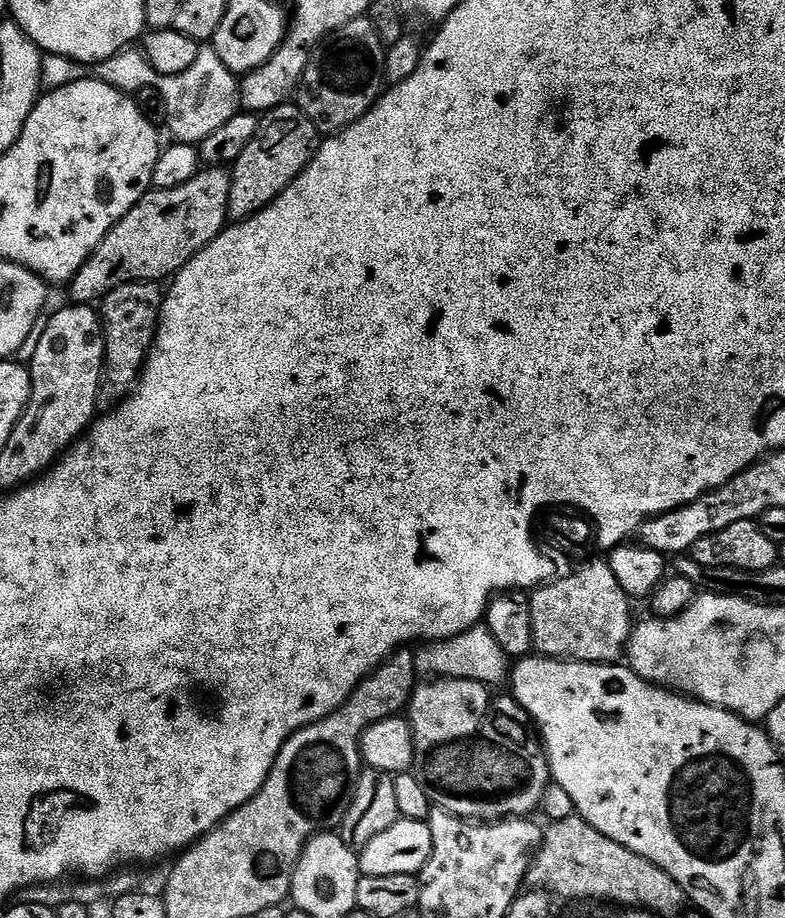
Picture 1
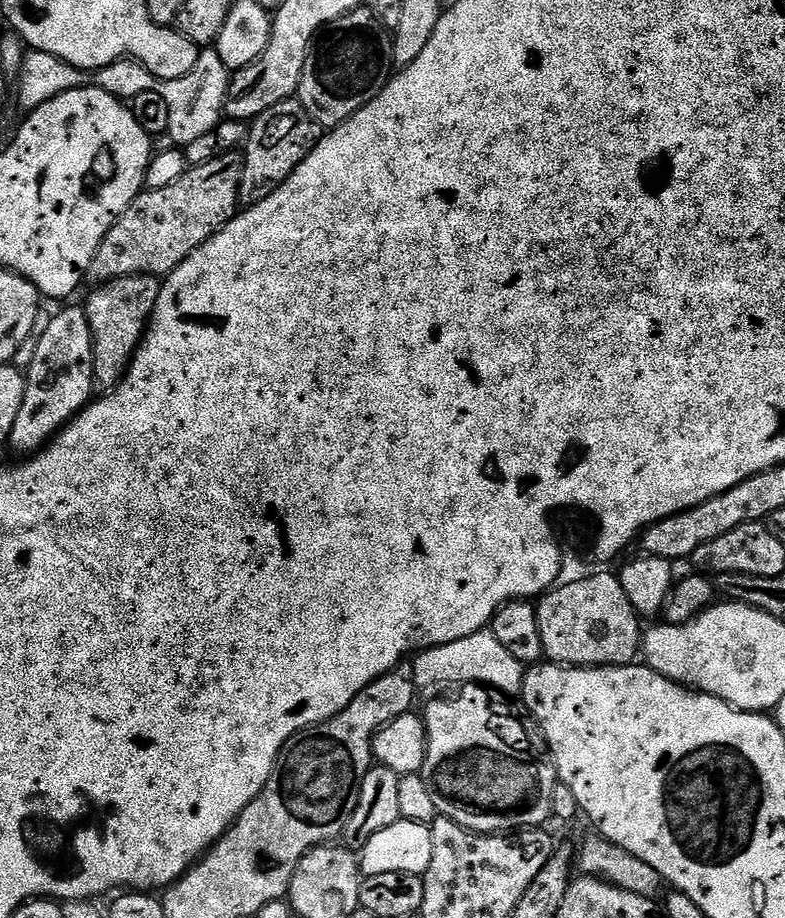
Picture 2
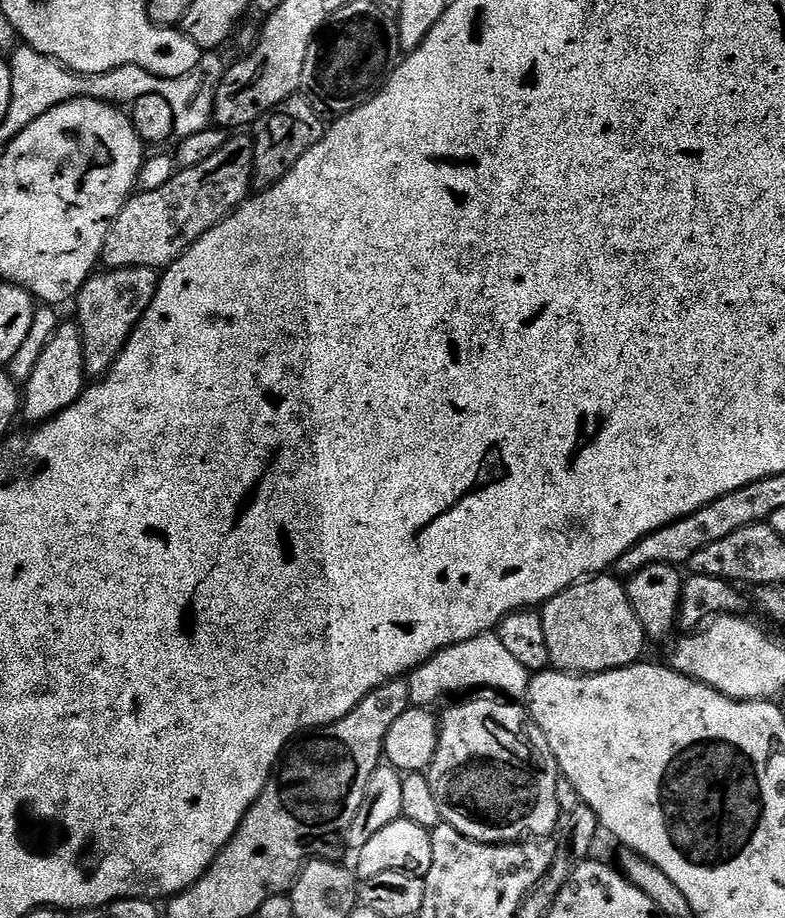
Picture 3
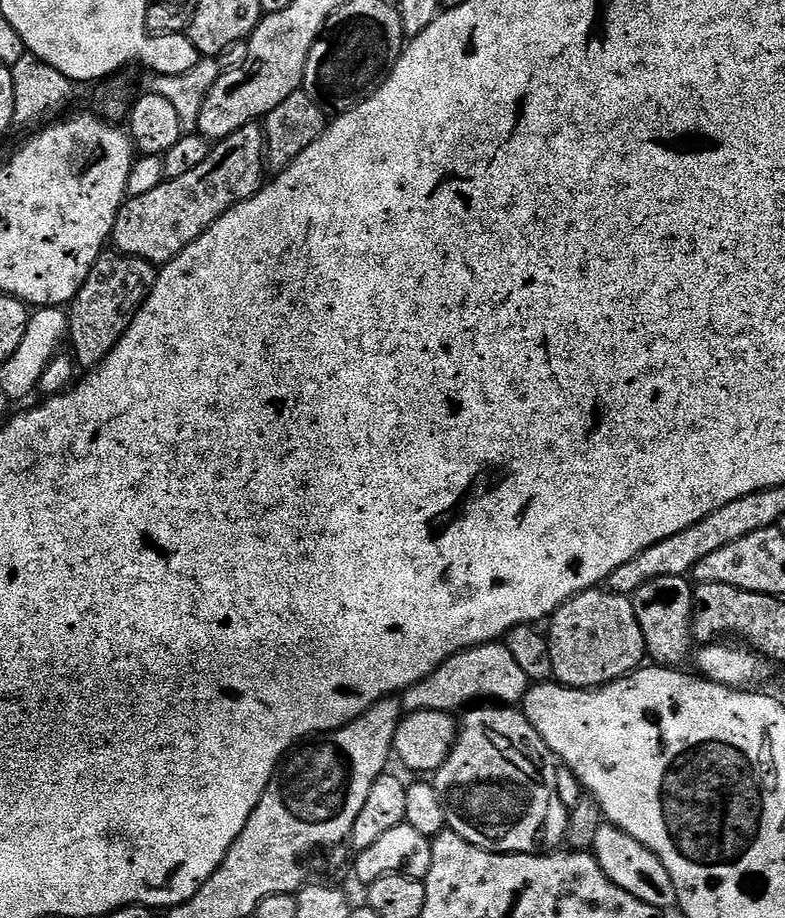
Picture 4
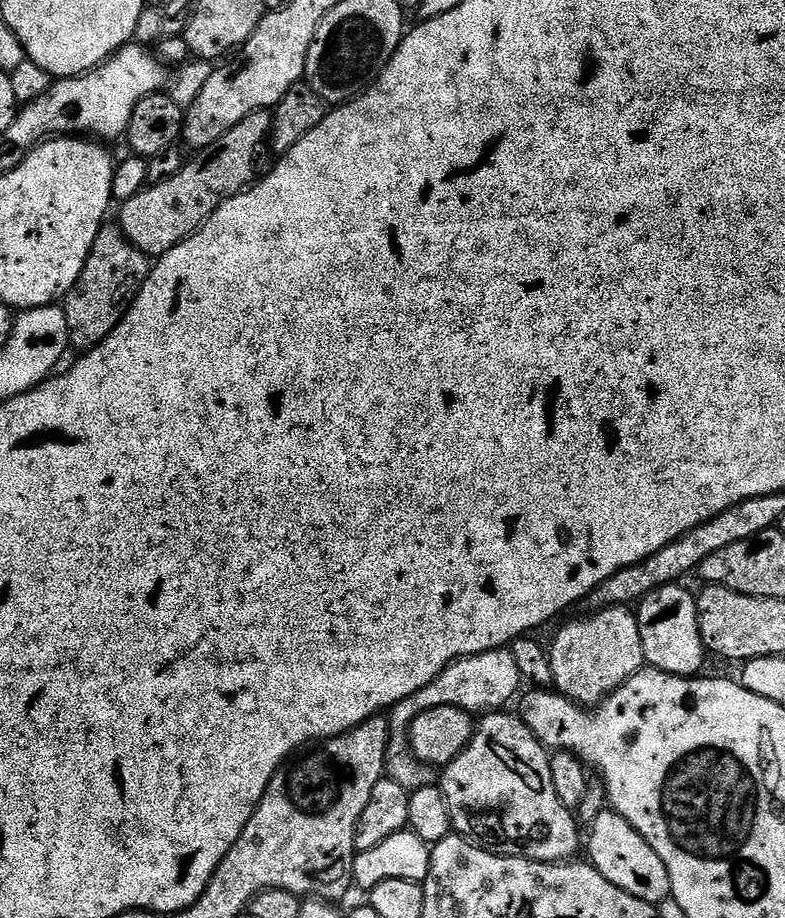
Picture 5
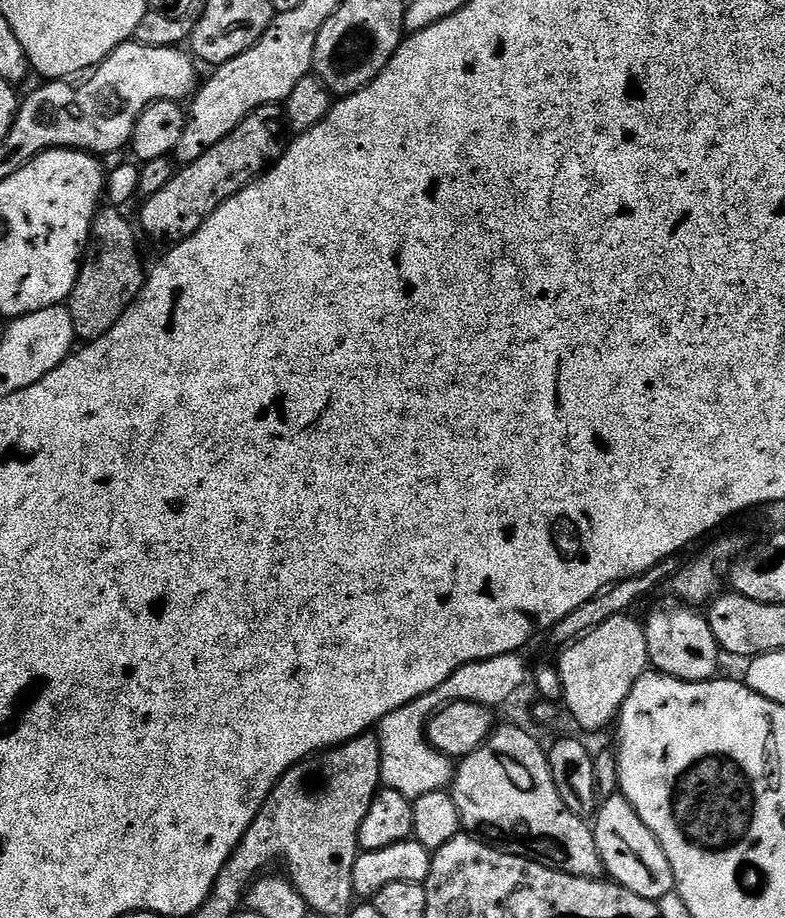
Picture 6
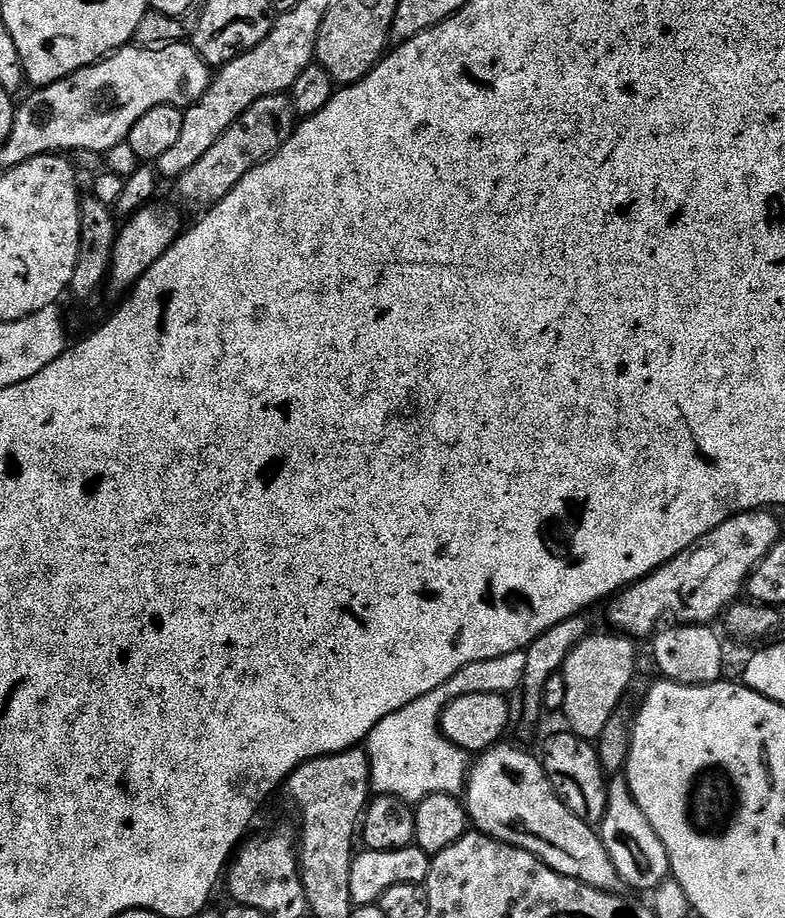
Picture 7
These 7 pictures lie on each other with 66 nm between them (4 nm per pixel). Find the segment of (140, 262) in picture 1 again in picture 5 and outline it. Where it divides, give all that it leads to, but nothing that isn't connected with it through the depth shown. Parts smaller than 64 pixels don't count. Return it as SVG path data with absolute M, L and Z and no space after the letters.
M255 112L234 130L226 130L218 142L209 148L199 149L196 156L185 163L184 169L174 178L161 184L145 187L143 192L119 205L118 226L124 231L124 239L129 240L139 252L149 258L165 256L174 246L178 246L187 236L192 236L230 198L234 198L246 188L251 188L258 179L256 171L264 148L269 147L272 135L272 112Z

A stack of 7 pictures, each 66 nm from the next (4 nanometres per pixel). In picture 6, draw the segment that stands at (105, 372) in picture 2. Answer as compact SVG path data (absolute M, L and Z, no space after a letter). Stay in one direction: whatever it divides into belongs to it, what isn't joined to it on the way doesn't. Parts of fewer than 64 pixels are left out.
M104 206L92 219L92 229L88 235L88 247L80 266L80 276L76 279L74 290L66 301L66 307L74 324L74 330L81 341L97 340L106 334L122 318L124 311L136 300L144 288L146 268L140 265L140 256L136 253L136 232L130 221L124 217L121 209Z

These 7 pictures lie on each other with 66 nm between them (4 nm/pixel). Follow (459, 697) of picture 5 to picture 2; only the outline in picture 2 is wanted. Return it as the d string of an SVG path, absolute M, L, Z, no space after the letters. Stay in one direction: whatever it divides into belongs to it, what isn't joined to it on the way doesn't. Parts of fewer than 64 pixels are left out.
M491 630L475 632L470 634L470 638L458 638L458 642L446 642L437 648L426 648L422 652L417 652L411 666L414 682L420 690L440 688L443 684L483 686L505 697L519 697L524 690L525 665L520 664L518 658L513 658L498 643L498 638L494 638Z

